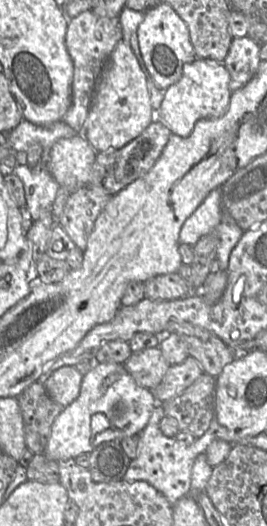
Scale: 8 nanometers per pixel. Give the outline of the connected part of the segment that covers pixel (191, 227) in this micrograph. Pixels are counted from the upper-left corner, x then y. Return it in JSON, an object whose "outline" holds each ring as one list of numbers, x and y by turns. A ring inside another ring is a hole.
{"outline":[[216,188,183,223,179,243,194,246,203,236,215,233,219,238,216,259,219,261,220,270,227,271,231,251,244,232,225,211,221,191]]}

